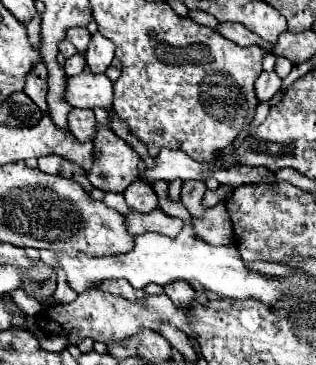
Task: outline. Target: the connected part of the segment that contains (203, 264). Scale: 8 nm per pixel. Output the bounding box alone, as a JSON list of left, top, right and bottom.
[60,180,282,305]

